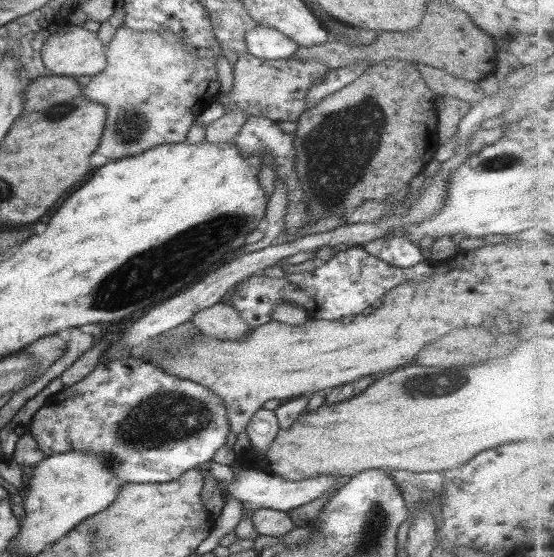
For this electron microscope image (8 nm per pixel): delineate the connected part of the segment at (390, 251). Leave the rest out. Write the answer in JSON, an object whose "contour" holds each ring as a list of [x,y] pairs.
{"contour":[[[392,235],[390,238],[372,240],[359,246],[366,253],[392,267],[412,267],[424,261],[417,243],[404,235]]]}

